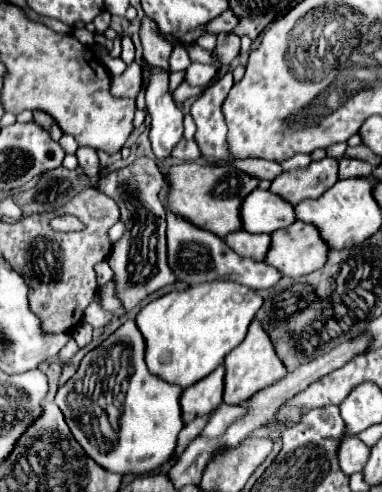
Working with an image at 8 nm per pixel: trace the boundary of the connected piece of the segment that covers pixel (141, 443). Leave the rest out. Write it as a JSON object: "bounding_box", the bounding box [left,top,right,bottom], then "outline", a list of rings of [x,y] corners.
{"bounding_box":[54,320,184,474],"outline":[[[126,320],[114,334],[110,334],[100,346],[92,348],[80,362],[76,374],[58,388],[54,402],[62,410],[70,432],[86,454],[98,462],[102,468],[108,468],[116,474],[146,474],[172,458],[176,448],[176,438],[184,426],[180,412],[180,394],[178,384],[168,384],[162,378],[154,376],[144,362],[144,336],[140,334],[134,320]]]}

